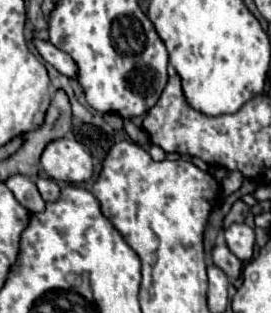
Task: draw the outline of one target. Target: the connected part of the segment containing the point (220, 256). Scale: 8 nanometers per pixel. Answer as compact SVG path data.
M225 244L213 248L213 262L215 262L215 266L219 266L231 280L235 280L235 278L239 276L241 260L239 260Z

